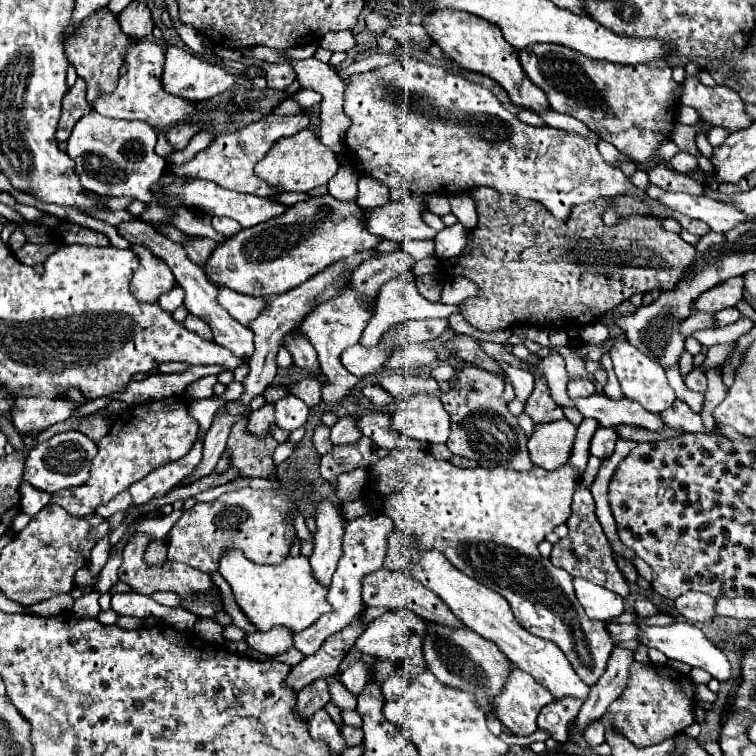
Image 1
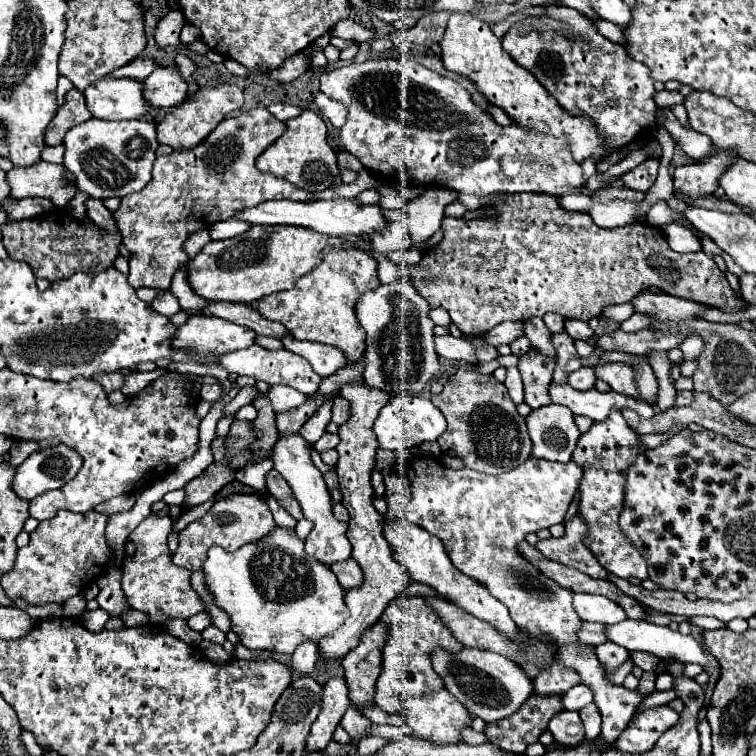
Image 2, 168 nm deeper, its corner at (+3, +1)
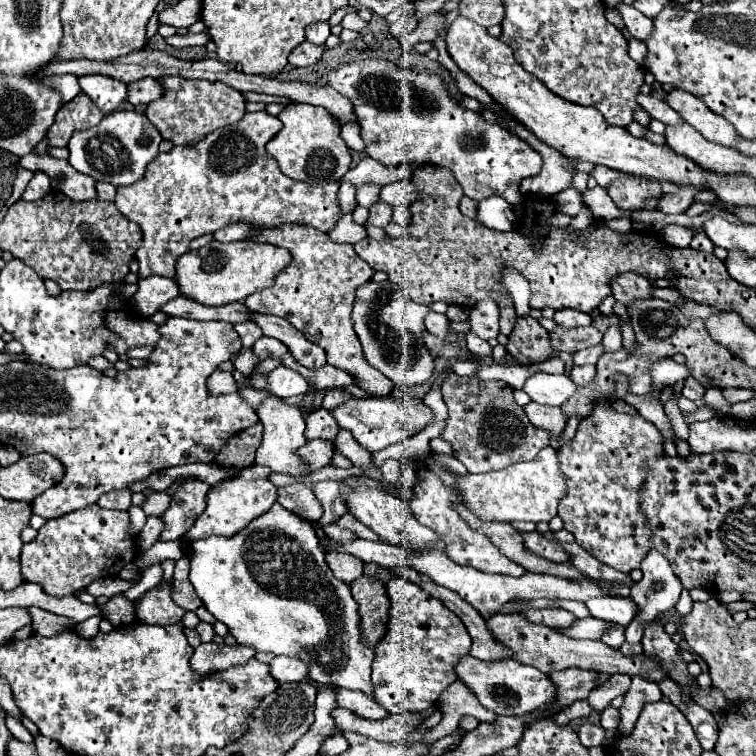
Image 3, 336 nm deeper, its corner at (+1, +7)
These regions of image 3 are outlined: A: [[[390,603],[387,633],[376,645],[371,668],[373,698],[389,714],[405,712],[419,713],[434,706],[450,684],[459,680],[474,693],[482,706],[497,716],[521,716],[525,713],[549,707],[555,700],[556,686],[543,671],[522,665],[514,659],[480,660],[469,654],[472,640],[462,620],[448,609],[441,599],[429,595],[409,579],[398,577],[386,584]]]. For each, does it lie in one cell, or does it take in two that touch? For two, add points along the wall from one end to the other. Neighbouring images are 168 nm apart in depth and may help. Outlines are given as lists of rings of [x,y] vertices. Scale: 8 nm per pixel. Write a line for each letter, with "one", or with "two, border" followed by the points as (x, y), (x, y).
A: two, border (468, 654), (464, 654), (454, 665), (457, 679)

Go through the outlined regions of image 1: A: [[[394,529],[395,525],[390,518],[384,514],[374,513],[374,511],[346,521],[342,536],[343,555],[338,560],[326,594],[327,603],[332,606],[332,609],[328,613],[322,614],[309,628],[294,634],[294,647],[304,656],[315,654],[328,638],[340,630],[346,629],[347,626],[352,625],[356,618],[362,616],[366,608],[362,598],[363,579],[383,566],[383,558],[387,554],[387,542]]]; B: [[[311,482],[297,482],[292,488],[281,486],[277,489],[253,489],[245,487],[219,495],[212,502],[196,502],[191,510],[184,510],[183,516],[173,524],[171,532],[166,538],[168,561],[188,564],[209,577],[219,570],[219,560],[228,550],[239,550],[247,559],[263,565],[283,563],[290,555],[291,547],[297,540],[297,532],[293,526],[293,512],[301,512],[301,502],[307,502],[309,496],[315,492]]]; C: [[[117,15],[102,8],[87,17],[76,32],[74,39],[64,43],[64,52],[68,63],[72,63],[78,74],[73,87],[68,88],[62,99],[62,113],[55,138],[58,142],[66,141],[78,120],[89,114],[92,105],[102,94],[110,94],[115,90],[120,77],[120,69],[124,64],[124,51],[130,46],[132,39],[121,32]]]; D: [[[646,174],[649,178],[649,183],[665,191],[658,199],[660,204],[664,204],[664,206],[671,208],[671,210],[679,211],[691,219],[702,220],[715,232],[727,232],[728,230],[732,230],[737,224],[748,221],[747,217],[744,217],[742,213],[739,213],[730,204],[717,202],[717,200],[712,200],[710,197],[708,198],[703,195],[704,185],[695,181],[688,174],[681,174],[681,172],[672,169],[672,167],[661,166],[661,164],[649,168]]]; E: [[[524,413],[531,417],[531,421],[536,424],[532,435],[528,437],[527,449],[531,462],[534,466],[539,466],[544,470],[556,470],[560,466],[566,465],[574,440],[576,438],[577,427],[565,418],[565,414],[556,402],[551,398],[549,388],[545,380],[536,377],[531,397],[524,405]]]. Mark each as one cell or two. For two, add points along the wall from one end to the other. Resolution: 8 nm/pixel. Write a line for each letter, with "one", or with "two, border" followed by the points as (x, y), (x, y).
A: one
B: one
C: two, border (79, 77), (86, 84), (85, 98), (91, 105)
D: two, border (665, 191), (684, 191), (702, 195)
E: two, border (565, 419), (550, 421), (536, 425)

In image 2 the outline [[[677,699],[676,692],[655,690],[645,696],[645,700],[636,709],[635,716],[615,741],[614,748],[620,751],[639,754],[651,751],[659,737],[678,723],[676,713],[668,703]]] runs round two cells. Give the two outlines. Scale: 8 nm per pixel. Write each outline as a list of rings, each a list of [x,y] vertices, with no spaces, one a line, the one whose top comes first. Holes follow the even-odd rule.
[[[673,689],[664,692],[655,690],[651,694],[645,696],[645,700],[636,709],[636,713],[644,711],[647,708],[650,709],[658,706],[661,707],[661,705],[668,705],[668,703],[675,699],[677,699],[677,695]]]
[[[667,705],[647,708],[629,721],[629,725],[615,741],[614,748],[633,754],[651,751],[659,737],[676,725],[678,720],[679,713]]]

